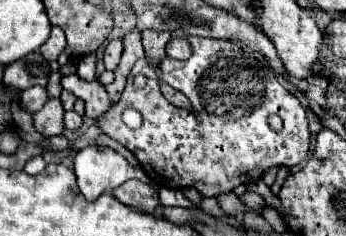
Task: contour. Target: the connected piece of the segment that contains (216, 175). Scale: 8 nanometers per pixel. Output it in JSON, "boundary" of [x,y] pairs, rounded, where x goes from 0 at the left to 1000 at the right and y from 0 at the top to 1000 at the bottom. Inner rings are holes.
{"boundary":[[[410,131],[410,182],[422,242],[387,267],[347,428],[318,453],[301,504],[283,504],[283,530],[312,581],[393,657],[439,775],[491,801],[561,792],[595,835],[630,835],[694,775],[711,784],[751,758],[757,733],[792,699],[850,708],[884,674],[896,631],[884,470],[867,428],[798,343],[769,267],[699,216],[676,174],[561,157],[526,131]],[[503,157],[538,157],[555,191],[549,250],[509,258],[480,233],[480,182]],[[428,250],[462,250],[462,275],[445,284]],[[393,318],[428,335],[422,369],[387,377],[382,335]],[[462,352],[526,386],[549,419],[549,462],[514,462],[486,436],[462,394]],[[364,453],[387,453],[410,479],[416,521],[405,547],[370,547],[353,521],[347,487]],[[786,479],[821,513],[809,564],[775,538],[775,487]]]}

